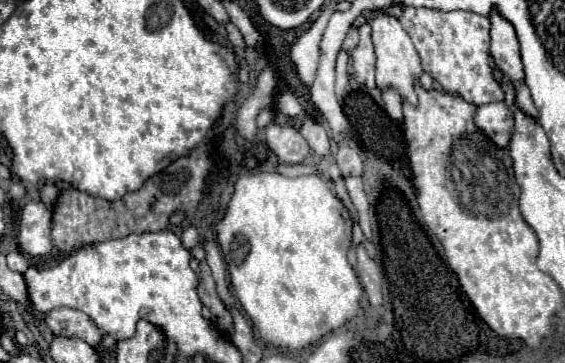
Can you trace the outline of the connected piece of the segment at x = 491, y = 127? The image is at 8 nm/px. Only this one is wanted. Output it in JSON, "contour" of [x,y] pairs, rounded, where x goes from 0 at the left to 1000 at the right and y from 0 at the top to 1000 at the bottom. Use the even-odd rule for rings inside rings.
{"contour":[[[873,281],[844,298],[841,342],[887,408],[901,402],[908,364],[908,309],[894,281]]]}

